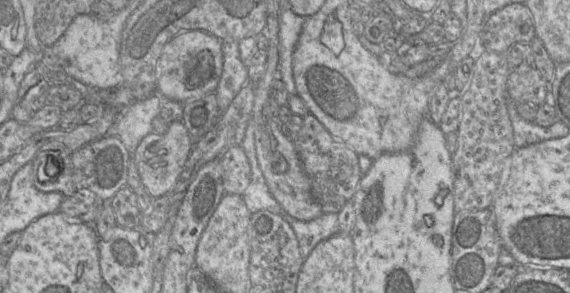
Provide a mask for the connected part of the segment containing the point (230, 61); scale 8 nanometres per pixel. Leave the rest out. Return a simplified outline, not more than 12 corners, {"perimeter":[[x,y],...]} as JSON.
{"perimeter":[[222,41],[221,114],[248,82],[239,42]]}

